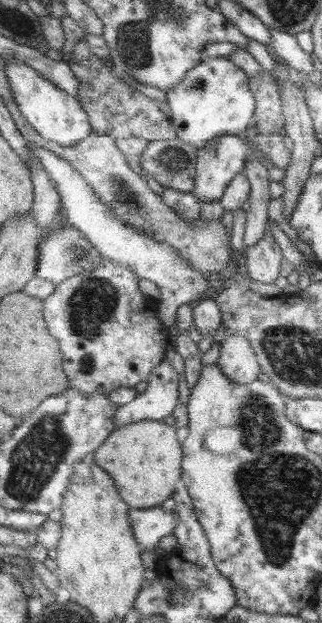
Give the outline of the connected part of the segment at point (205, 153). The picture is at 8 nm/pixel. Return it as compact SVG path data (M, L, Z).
M227 135L215 139L203 149L199 150L199 158L196 165L195 187L192 191L200 201L219 201L224 197L228 185L236 178L237 174L244 173L244 169L248 159L256 159L261 165L261 161L251 151L240 136Z

